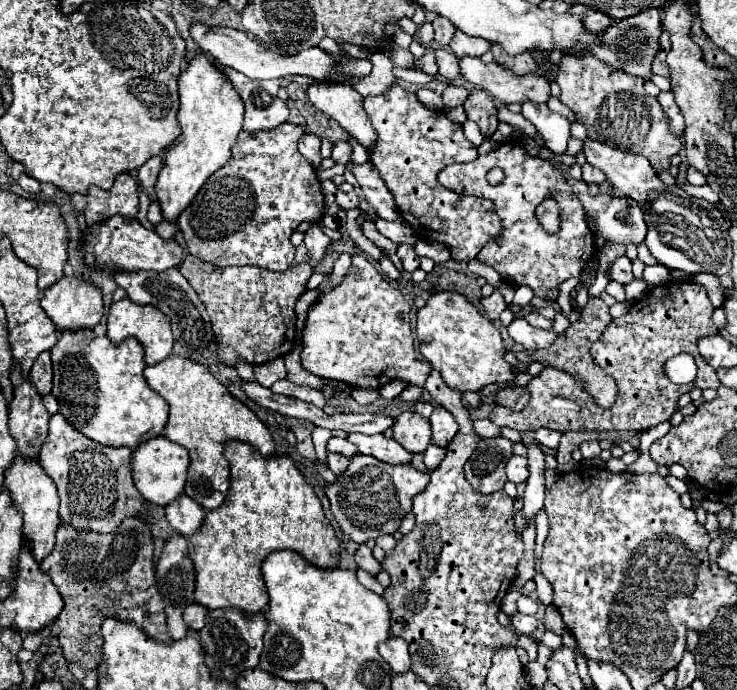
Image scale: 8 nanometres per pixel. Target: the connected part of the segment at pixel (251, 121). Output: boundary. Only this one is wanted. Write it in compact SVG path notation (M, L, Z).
M224 67L222 71L244 101L244 109L246 109L244 129L246 131L272 131L274 127L282 125L288 119L290 109L276 95L282 79L254 81L228 67Z

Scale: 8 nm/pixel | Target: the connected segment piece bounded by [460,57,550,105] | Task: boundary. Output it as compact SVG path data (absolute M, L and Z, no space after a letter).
M462 57L460 71L466 81L474 83L476 87L480 87L482 91L486 91L488 95L506 105L524 101L540 105L550 99L550 83L536 73L518 77L502 65L484 65L478 57Z

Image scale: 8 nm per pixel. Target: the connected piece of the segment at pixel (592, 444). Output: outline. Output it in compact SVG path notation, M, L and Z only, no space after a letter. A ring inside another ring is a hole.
M584 441L582 445L580 445L580 451L582 451L582 455L584 455L584 459L594 459L594 457L598 457L600 455L600 445L598 445L598 441Z

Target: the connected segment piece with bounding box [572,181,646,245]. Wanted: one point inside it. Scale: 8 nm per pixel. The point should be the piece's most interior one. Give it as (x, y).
(617, 219)

